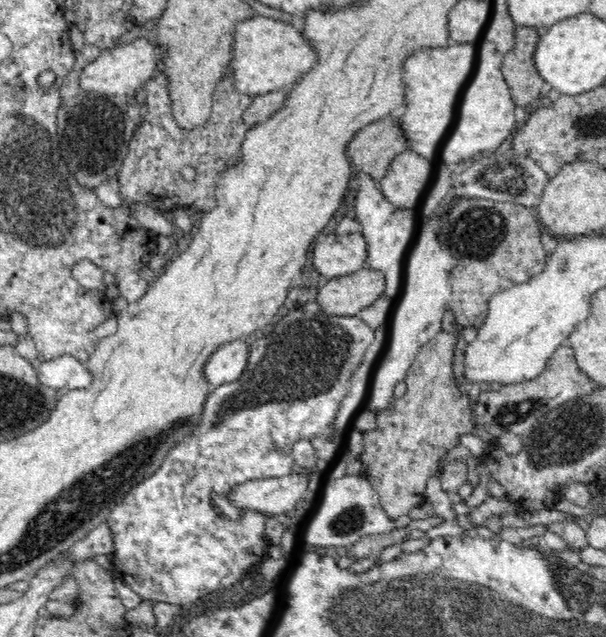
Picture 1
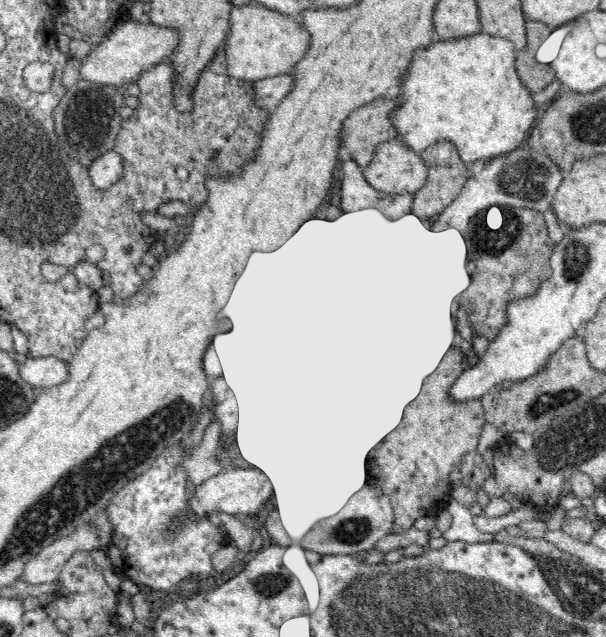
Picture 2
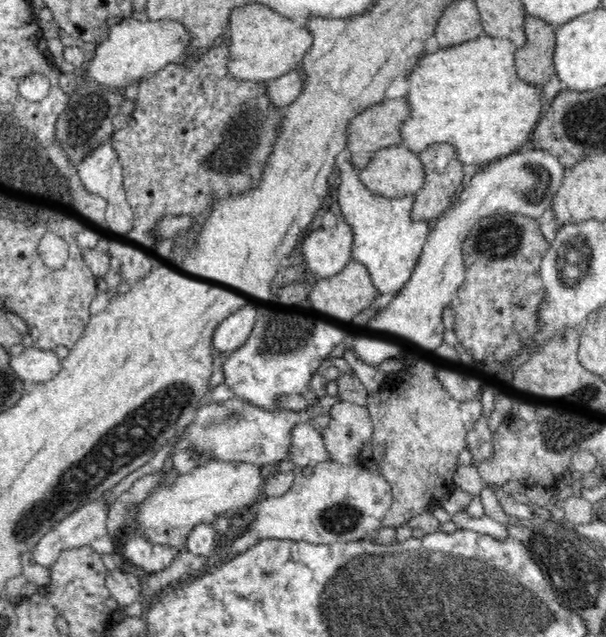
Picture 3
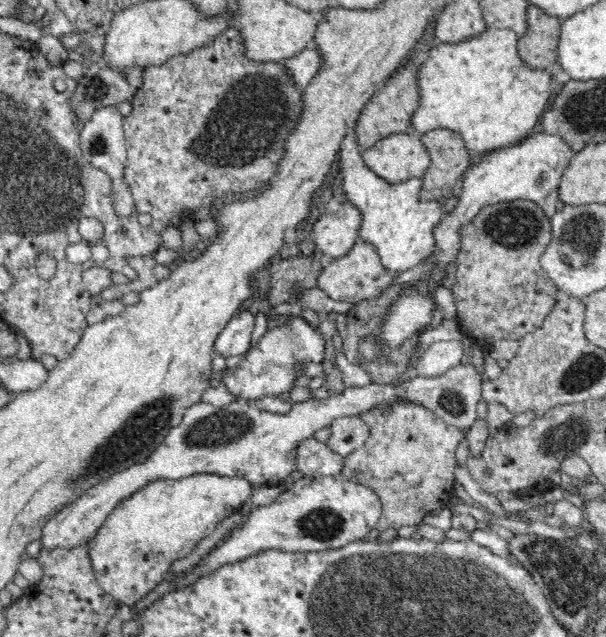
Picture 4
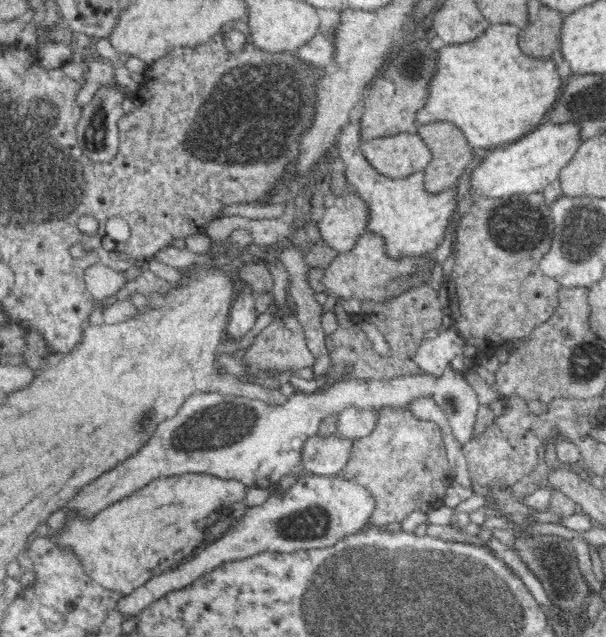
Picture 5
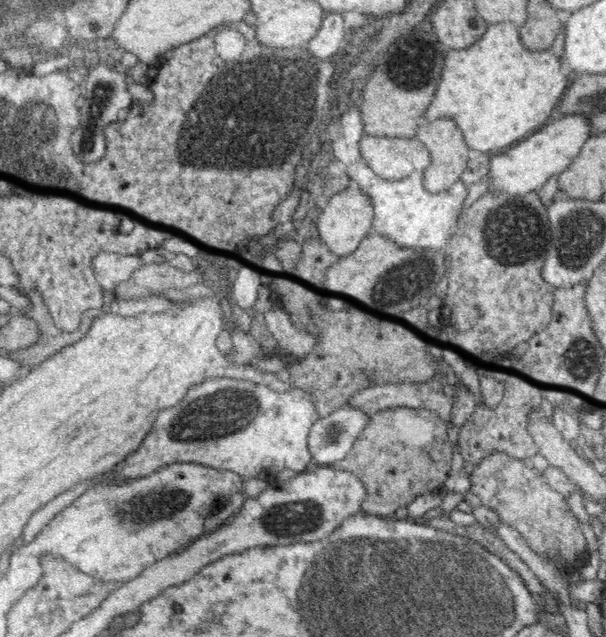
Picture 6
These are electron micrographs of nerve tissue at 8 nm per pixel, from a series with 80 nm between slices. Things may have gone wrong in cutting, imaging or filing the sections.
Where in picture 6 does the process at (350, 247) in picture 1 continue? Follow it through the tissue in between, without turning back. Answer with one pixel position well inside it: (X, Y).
(348, 218)

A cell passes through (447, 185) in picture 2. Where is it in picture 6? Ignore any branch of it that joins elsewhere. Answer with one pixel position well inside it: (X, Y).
(445, 140)

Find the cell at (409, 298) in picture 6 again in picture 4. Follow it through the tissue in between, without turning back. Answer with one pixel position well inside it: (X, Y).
(360, 276)

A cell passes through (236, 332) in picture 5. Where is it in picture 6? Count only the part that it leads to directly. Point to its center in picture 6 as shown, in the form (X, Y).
(245, 286)

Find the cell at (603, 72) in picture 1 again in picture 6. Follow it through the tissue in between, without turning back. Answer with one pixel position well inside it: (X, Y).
(601, 37)

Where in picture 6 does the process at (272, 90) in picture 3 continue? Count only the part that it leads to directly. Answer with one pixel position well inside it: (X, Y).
(331, 37)

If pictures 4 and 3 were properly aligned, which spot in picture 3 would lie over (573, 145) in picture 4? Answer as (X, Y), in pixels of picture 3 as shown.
(571, 151)

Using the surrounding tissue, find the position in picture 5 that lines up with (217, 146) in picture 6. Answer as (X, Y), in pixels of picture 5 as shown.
(220, 137)

